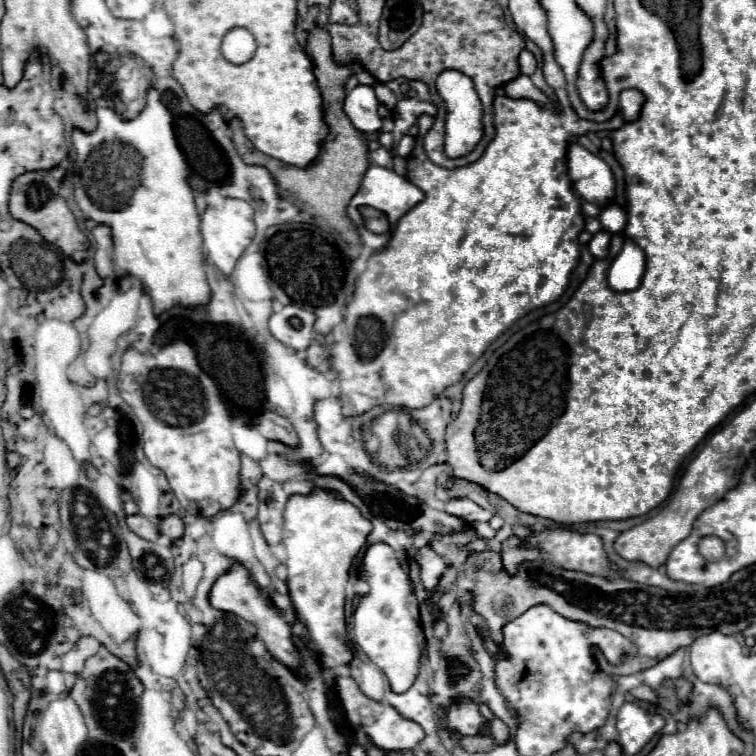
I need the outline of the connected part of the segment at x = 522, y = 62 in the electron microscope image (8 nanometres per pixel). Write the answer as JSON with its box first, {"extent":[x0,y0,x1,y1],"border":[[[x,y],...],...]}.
{"extent":[519,50,537,76],"border":[[[523,50],[521,56],[519,56],[519,66],[521,66],[523,74],[531,76],[535,72],[535,68],[537,68],[537,60],[535,60],[535,56],[529,50]]]}

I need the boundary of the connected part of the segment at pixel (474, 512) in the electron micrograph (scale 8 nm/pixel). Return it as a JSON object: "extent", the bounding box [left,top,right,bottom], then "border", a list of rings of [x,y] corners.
{"extent":[445,500,493,522],"border":[[[449,500],[445,504],[445,512],[465,520],[465,522],[489,522],[493,518],[491,512],[487,512],[485,508],[477,506],[471,500]]]}

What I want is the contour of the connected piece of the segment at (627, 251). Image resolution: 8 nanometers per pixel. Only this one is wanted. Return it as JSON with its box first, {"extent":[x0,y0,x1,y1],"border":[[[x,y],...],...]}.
{"extent":[607,240,645,292],"border":[[[625,240],[621,254],[613,260],[607,281],[613,290],[627,292],[635,290],[641,284],[645,272],[645,253],[633,240]]]}

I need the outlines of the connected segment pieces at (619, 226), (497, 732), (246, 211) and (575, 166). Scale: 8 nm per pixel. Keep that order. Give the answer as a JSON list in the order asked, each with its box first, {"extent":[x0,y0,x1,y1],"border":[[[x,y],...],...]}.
[{"extent":[599,202,627,232],"border":[[[611,202],[611,204],[607,204],[607,208],[601,210],[599,222],[603,224],[603,228],[607,232],[621,232],[625,228],[627,214],[625,214],[625,210],[621,206],[617,206],[615,202]]]},{"extent":[481,704,511,744],"border":[[[481,704],[481,714],[487,718],[487,724],[489,724],[491,734],[493,734],[493,738],[497,740],[497,744],[507,744],[507,740],[509,740],[509,736],[511,736],[507,724],[505,724],[503,720],[499,720],[485,704]]]},{"extent":[201,198,255,274],"border":[[[225,198],[225,204],[221,208],[207,206],[207,210],[201,216],[201,234],[203,234],[203,248],[205,254],[225,272],[231,274],[237,258],[243,254],[243,250],[251,244],[255,234],[253,224],[253,208],[245,200],[237,198]]]},{"extent":[567,142,615,206],"border":[[[569,142],[567,146],[567,170],[575,192],[587,202],[605,206],[615,196],[611,168],[579,142]]]}]

